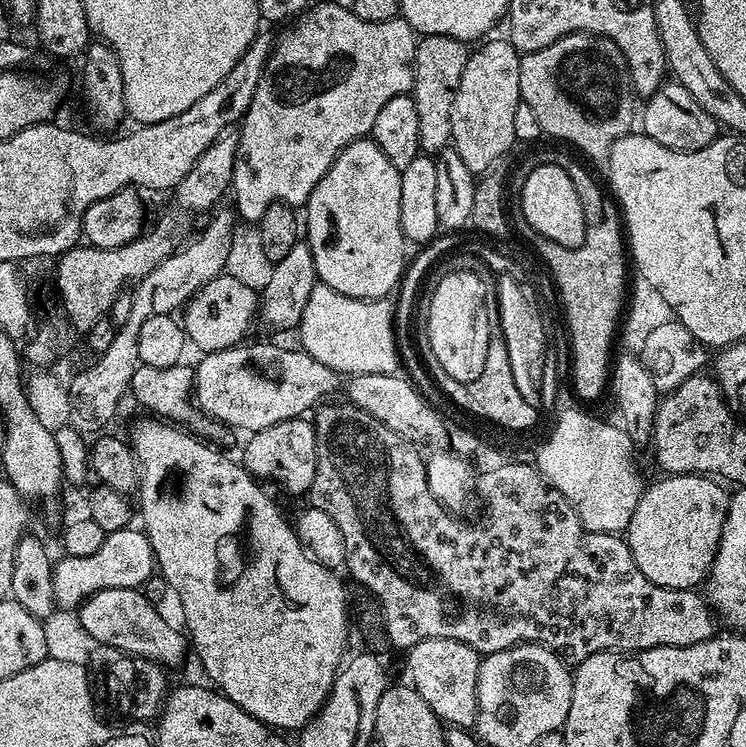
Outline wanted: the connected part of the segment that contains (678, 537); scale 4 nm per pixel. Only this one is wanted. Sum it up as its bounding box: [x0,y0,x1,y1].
[626,474,730,588]

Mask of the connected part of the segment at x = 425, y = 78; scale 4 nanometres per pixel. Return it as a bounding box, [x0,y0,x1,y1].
[410,35,469,158]

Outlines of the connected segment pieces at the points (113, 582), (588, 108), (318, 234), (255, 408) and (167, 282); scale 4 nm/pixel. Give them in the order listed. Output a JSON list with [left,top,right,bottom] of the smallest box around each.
[[53,526,155,611],[520,32,638,161],[302,138,406,300],[192,342,338,434],[126,209,236,340]]

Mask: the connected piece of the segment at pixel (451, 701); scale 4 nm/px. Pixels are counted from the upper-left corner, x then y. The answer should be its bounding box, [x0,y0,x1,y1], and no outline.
[407,638,481,729]

